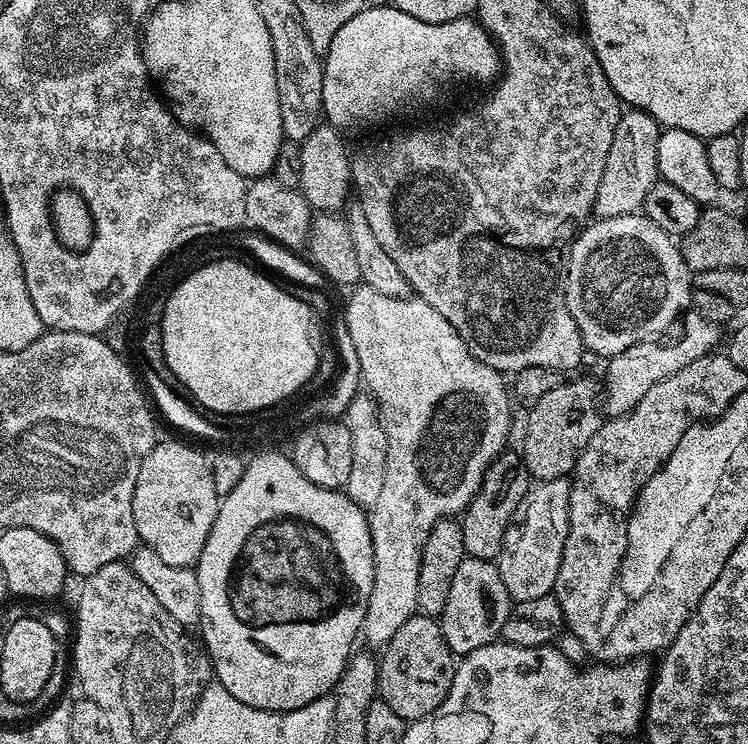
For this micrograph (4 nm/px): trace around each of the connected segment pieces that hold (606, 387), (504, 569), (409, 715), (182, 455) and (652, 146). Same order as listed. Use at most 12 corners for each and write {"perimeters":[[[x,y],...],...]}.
{"perimeters":[[[688,310],[671,334],[607,361],[603,411],[627,416],[650,386],[709,355],[721,325]],[[568,476],[533,483],[498,567],[513,601],[555,589],[570,526]],[[411,616],[382,650],[378,696],[406,722],[448,696],[439,619]],[[161,439],[134,490],[139,543],[199,560],[221,497],[209,457]],[[621,111],[598,182],[599,219],[639,213],[660,175],[662,125]]]}

